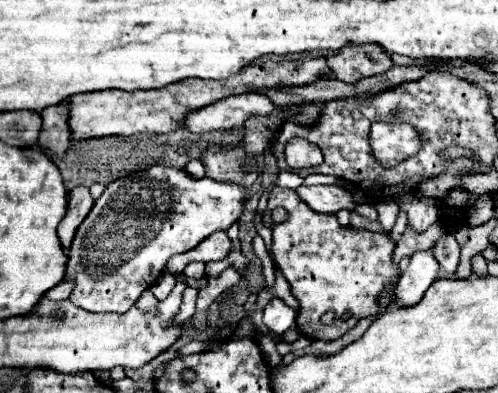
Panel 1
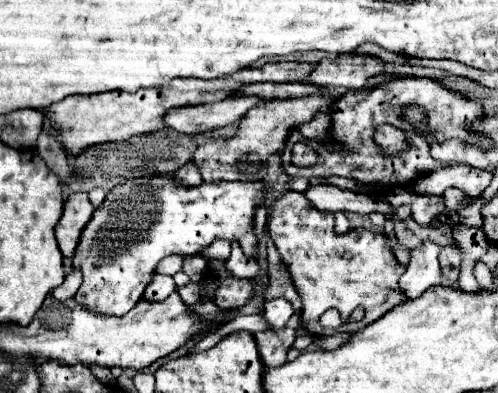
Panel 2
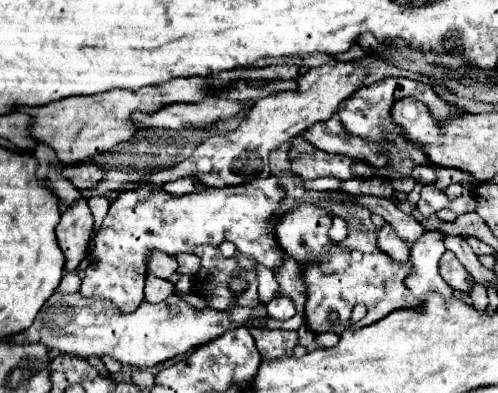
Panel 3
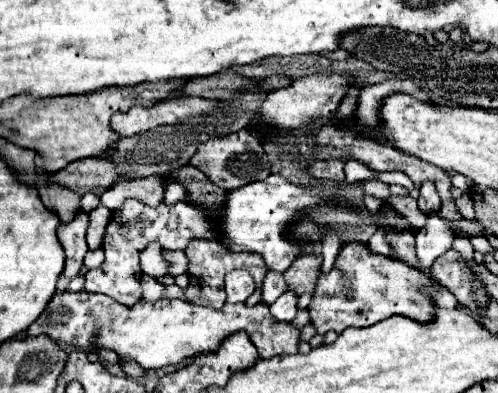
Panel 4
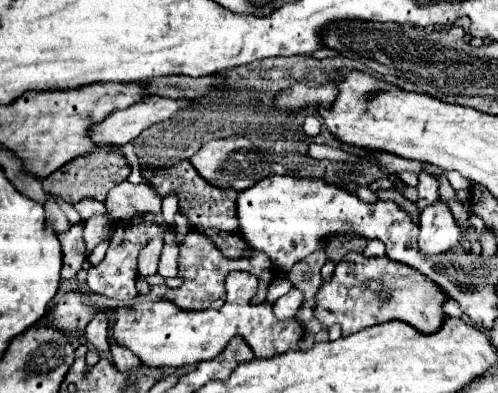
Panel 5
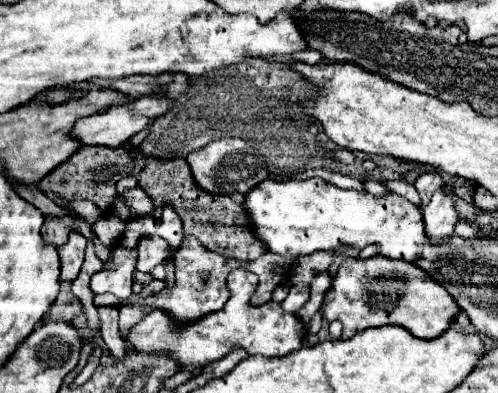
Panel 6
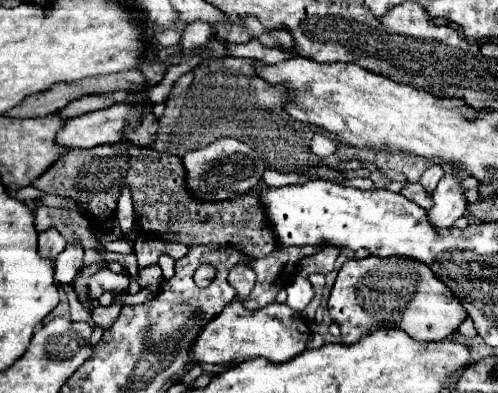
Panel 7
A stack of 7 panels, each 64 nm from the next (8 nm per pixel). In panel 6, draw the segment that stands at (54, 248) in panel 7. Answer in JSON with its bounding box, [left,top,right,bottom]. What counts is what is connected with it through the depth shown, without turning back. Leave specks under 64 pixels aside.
[42,216,70,246]

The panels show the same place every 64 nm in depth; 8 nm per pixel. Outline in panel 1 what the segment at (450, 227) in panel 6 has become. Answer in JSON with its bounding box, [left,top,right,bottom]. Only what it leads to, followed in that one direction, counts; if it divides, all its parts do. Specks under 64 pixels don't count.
[394,252,438,308]

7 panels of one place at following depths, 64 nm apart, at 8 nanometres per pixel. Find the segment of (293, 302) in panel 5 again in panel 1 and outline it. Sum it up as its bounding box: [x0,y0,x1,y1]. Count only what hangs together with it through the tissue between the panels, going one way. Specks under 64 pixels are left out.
[264,298,296,336]

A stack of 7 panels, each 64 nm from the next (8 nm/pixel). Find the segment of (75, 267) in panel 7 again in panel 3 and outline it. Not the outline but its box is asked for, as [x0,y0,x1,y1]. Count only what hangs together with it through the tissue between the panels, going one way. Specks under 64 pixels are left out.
[56,198,94,272]

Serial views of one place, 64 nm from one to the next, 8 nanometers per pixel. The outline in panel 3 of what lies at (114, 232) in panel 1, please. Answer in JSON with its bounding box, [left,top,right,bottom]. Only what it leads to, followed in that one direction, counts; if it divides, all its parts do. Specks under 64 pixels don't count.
[80,176,284,312]

